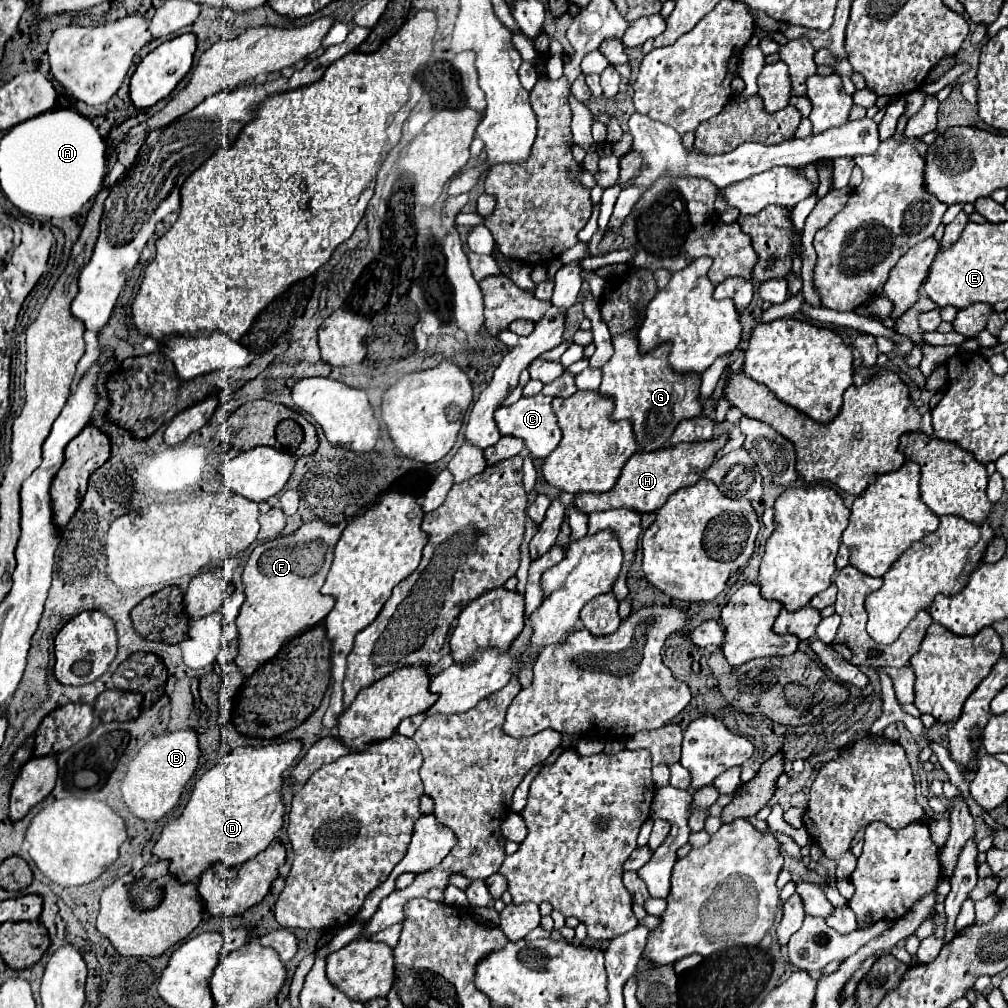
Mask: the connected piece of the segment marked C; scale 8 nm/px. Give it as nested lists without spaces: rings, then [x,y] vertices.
[[[537,394],[533,398],[521,398],[519,402],[515,402],[511,406],[501,406],[495,412],[495,422],[497,422],[501,434],[509,434],[509,436],[517,436],[517,438],[525,440],[525,450],[533,458],[541,458],[541,460],[547,458],[561,442],[561,428],[557,424],[555,412],[551,408],[551,396],[545,396],[545,394]]]

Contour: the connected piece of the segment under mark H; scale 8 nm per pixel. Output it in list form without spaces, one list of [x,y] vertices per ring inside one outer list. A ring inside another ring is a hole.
[[[721,434],[715,440],[705,442],[683,442],[677,446],[667,446],[655,452],[637,452],[629,458],[629,462],[623,466],[621,476],[617,484],[605,492],[605,494],[577,494],[575,506],[583,510],[585,514],[601,512],[601,510],[613,510],[613,508],[635,508],[637,512],[655,512],[659,510],[667,498],[677,492],[683,486],[691,486],[701,478],[701,472],[705,472],[717,452],[729,442],[729,434]]]

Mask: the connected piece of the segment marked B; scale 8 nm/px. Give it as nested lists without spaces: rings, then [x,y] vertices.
[[[179,730],[179,732],[169,732],[165,736],[157,736],[149,740],[139,754],[131,760],[127,776],[121,786],[121,794],[129,810],[147,822],[161,820],[169,810],[175,808],[175,804],[181,798],[183,788],[195,774],[199,766],[199,740],[197,732],[193,730]]]

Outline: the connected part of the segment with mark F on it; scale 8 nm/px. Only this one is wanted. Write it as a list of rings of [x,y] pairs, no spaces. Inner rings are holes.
[[[307,522],[297,532],[263,542],[251,552],[243,570],[245,602],[237,616],[237,632],[239,632],[239,656],[235,660],[237,666],[241,666],[247,672],[259,668],[259,664],[265,664],[267,660],[273,659],[279,653],[283,642],[315,626],[333,610],[335,598],[321,594],[321,586],[325,582],[325,576],[333,560],[335,542],[339,540],[343,528],[345,524],[331,526],[323,522]]]

